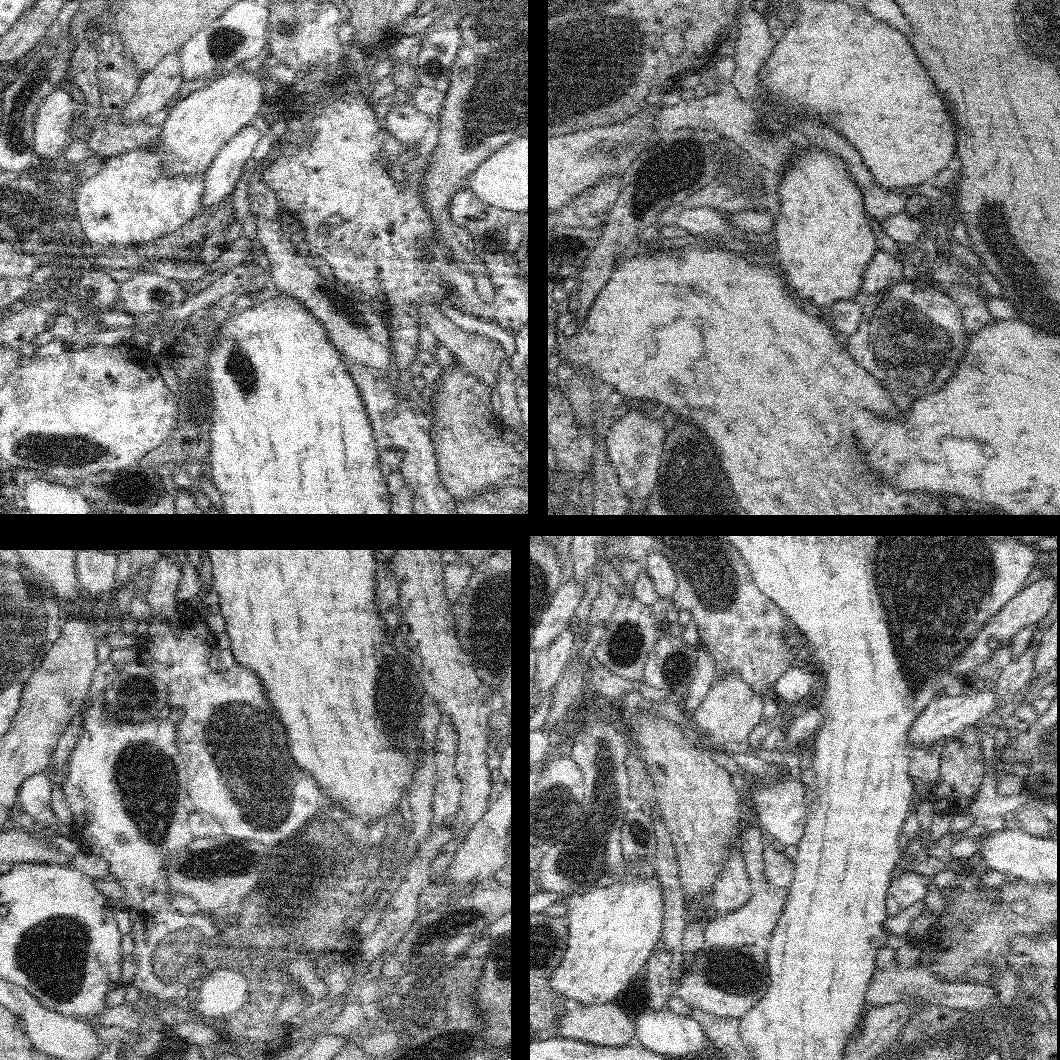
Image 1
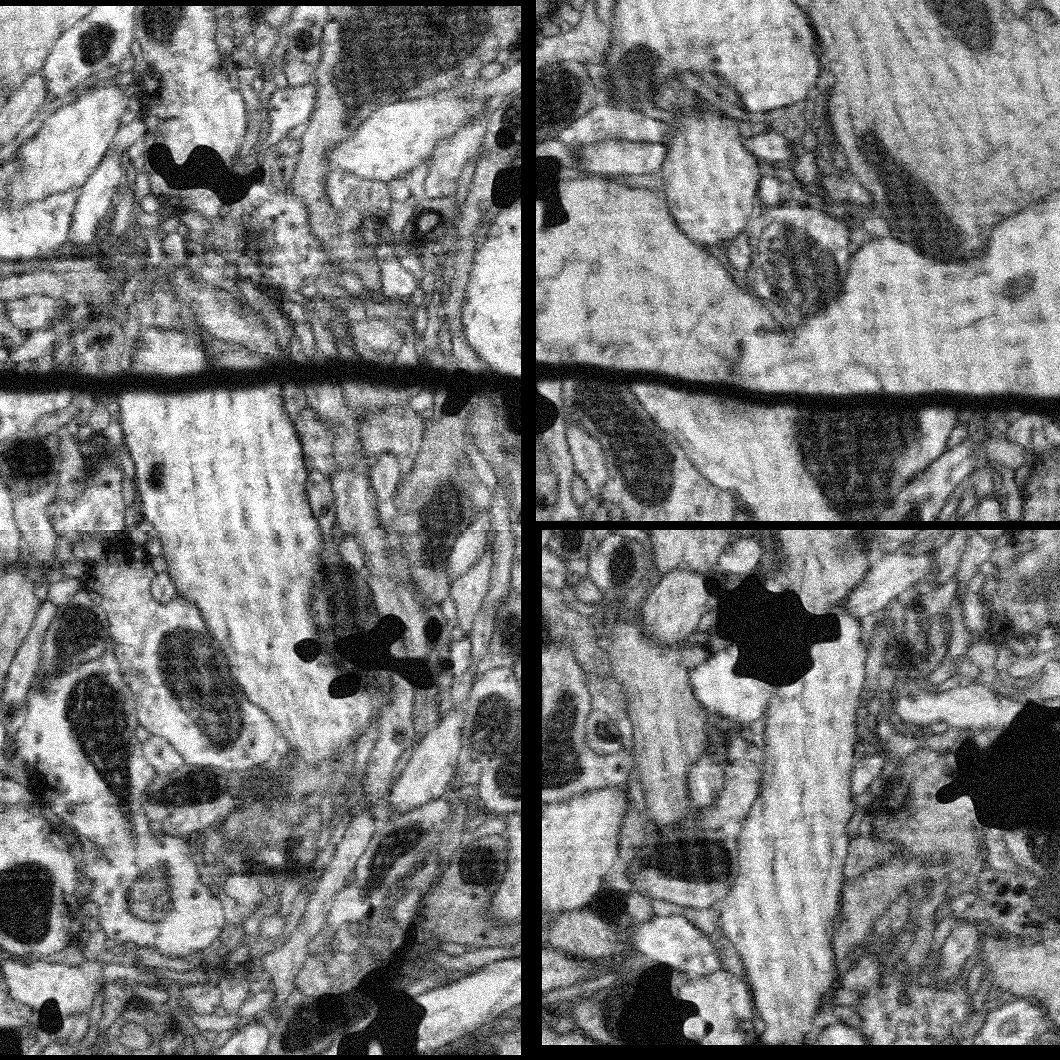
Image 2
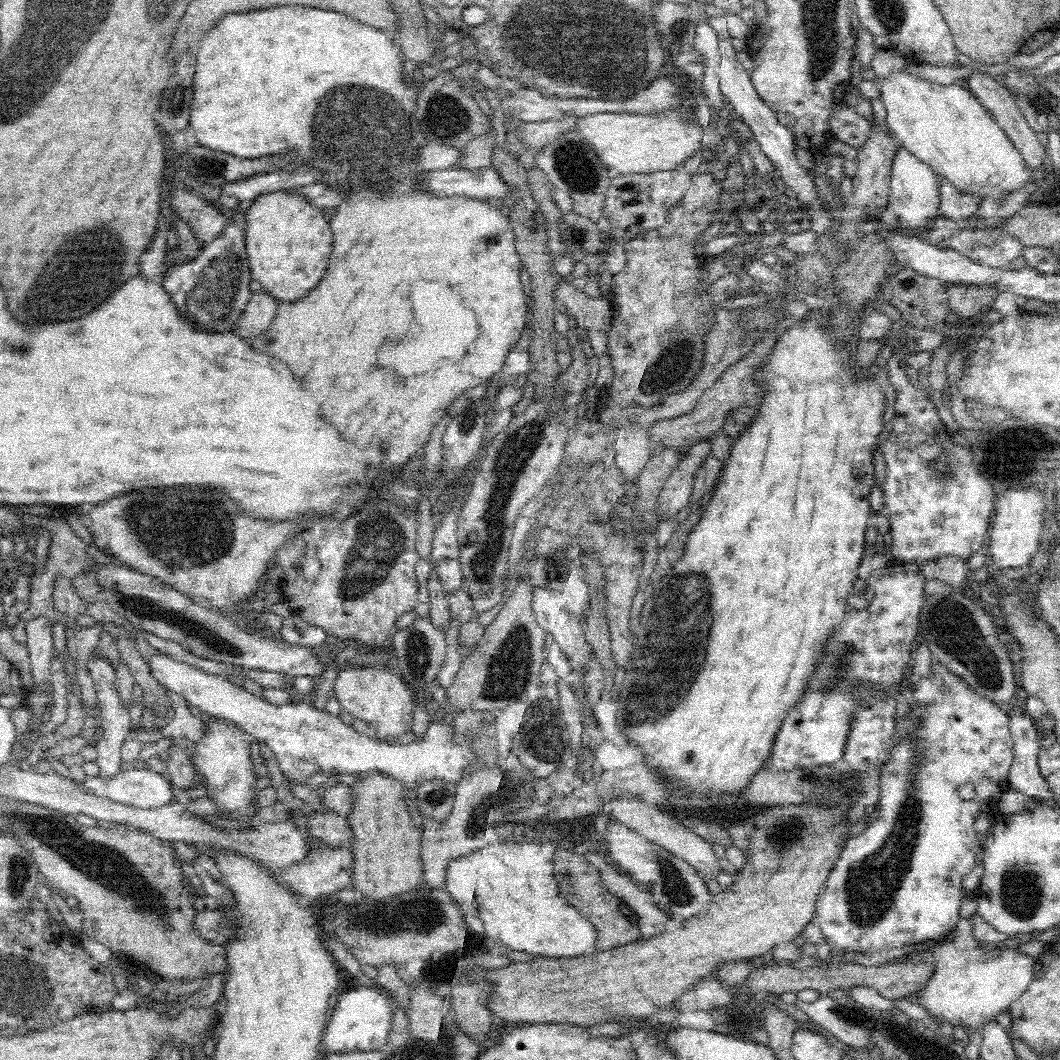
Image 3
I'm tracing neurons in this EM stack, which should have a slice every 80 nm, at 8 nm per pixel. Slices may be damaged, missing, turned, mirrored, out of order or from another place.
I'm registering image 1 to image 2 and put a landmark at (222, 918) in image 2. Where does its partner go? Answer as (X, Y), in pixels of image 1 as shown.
(252, 991)

